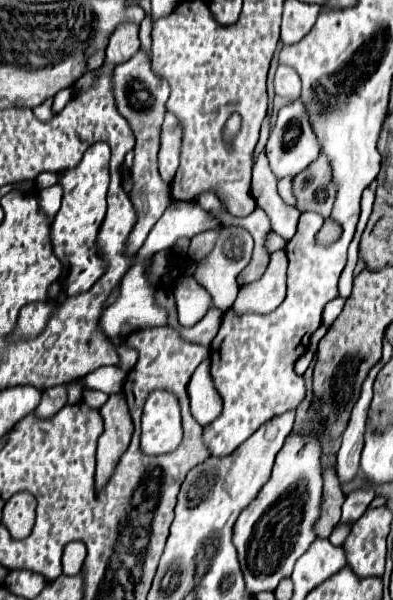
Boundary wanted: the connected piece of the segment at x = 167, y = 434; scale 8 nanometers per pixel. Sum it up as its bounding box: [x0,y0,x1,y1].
[140,390,183,456]

